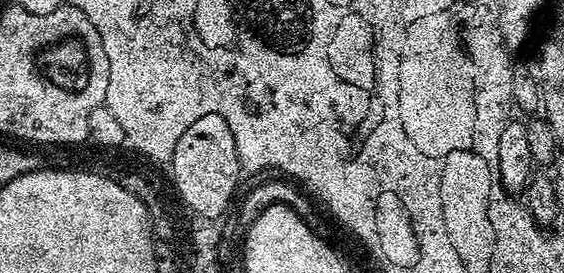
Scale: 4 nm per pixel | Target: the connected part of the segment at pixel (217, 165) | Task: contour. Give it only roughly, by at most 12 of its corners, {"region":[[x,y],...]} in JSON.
{"region":[[220,114],[185,128],[175,170],[206,214],[228,213],[241,167]]}

